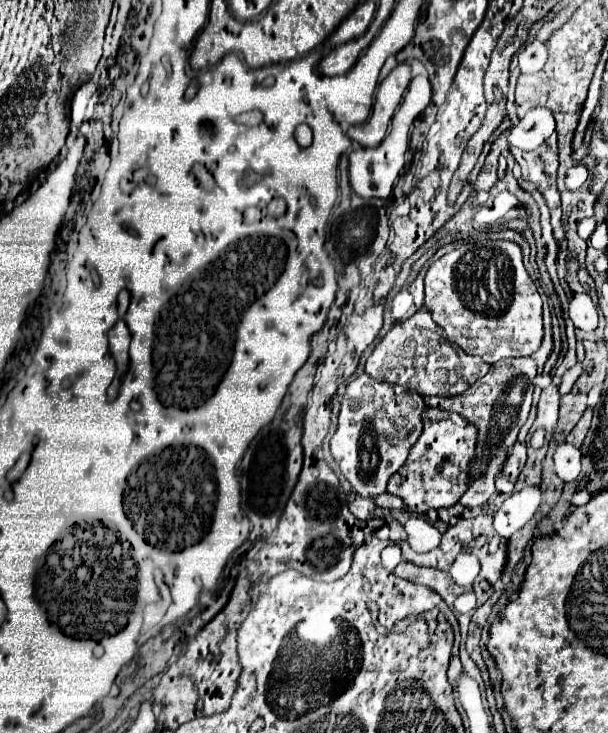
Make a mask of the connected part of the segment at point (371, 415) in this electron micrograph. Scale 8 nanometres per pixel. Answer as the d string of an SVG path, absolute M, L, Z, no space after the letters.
M365 373L347 385L341 401L339 427L331 439L331 455L355 493L371 499L385 493L389 477L407 461L409 449L423 433L423 411L425 401L419 393L397 393L393 385L379 383Z

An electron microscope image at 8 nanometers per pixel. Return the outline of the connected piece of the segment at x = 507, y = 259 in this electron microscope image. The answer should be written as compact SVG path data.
M467 239L467 255L455 255L455 249L435 261L425 277L425 309L433 315L437 325L443 327L449 341L457 343L465 353L477 355L487 363L495 363L509 357L529 357L541 347L543 341L543 315L541 295L523 267L523 255L519 245L511 241L485 239L473 243Z

